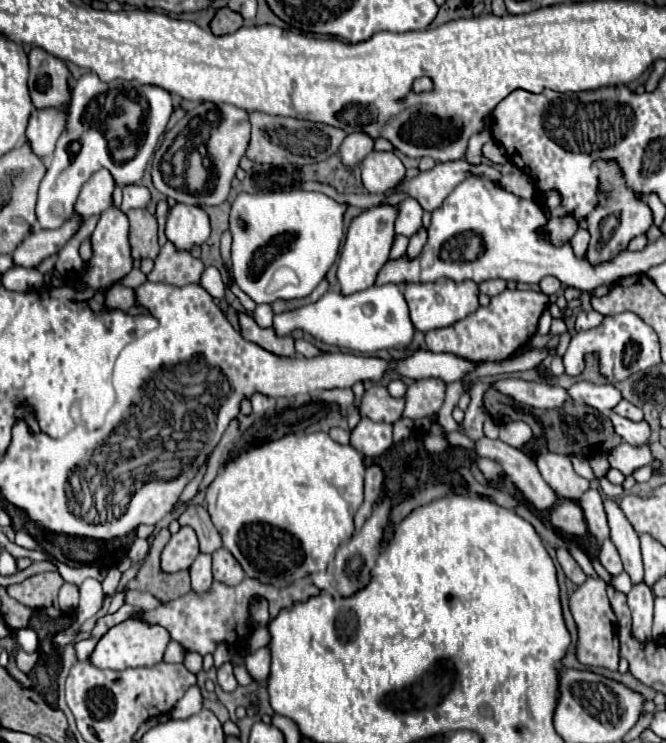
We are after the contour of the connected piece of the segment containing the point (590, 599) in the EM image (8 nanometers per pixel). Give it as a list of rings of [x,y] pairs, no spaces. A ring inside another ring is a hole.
[[[587,578],[587,582],[569,596],[569,610],[575,618],[577,636],[579,636],[575,646],[577,660],[583,666],[597,666],[615,672],[619,668],[619,628],[617,628],[617,618],[609,606],[605,588],[607,584],[603,580]]]

